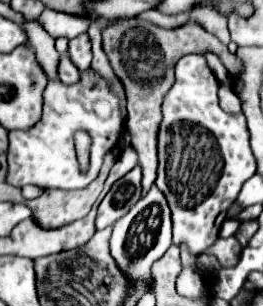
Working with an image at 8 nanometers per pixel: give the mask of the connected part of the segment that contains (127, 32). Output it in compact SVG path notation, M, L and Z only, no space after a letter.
M123 18L117 24L109 26L103 32L105 54L111 62L111 68L119 76L125 94L131 142L138 154L138 164L143 170L143 196L155 184L157 170L157 134L161 122L161 106L167 90L175 82L175 62L187 54L201 54L201 28L197 24L181 26L177 30L163 30L151 22L139 22L135 18Z

